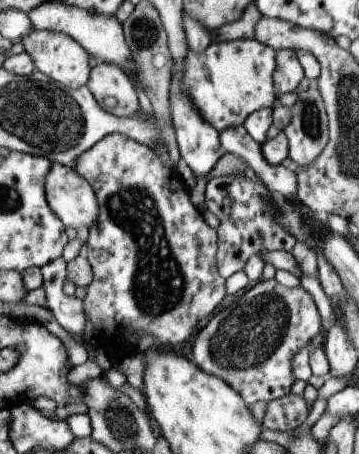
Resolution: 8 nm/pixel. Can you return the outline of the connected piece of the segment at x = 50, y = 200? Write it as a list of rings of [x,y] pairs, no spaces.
[[[50,165],[43,187],[47,205],[65,227],[88,228],[96,220],[98,207],[95,194],[86,179],[72,166]]]

